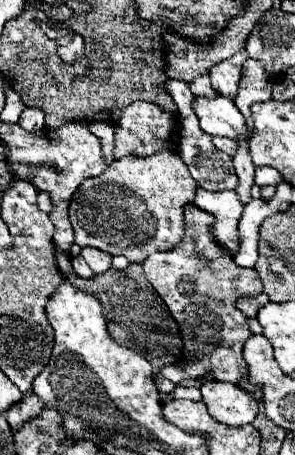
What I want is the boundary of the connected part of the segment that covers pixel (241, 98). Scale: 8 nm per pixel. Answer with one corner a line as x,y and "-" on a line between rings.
247,59
243,63
243,79
241,79
241,85
239,85
239,93
235,97
235,105
239,109
243,109
243,115
247,117
249,129
253,127
249,107
253,103
261,103
261,101
271,99
273,83
275,83
275,79
263,69
263,65
259,61

